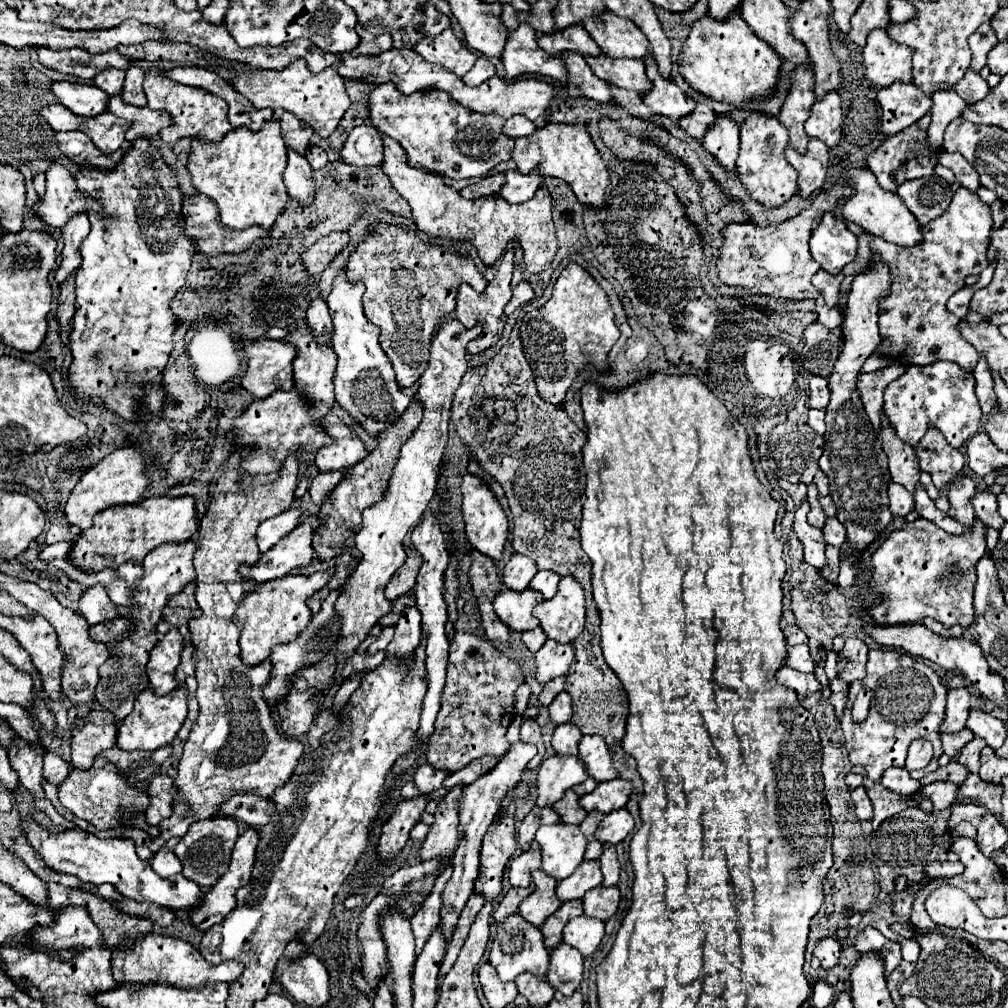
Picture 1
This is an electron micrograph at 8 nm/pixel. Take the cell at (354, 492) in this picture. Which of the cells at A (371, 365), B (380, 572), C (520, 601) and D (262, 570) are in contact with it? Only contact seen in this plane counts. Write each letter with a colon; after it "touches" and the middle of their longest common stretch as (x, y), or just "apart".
A: touches (396, 420)
B: touches (388, 478)
C: apart
D: touches (313, 535)

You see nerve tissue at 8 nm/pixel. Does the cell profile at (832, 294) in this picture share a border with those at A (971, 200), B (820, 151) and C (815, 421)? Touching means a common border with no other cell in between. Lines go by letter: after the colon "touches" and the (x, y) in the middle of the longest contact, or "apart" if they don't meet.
A: touches (841, 289)
B: apart
C: apart

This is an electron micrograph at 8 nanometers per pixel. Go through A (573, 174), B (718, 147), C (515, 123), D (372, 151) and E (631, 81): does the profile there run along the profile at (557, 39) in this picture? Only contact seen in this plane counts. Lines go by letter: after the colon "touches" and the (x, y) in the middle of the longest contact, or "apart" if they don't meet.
A: apart
B: apart
C: apart
D: apart
E: touches (592, 55)

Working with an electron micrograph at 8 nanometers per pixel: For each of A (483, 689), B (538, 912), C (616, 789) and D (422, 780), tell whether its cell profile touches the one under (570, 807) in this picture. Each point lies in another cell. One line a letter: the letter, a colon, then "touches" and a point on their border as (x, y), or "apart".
A: apart
B: apart
C: touches (582, 806)
D: apart

